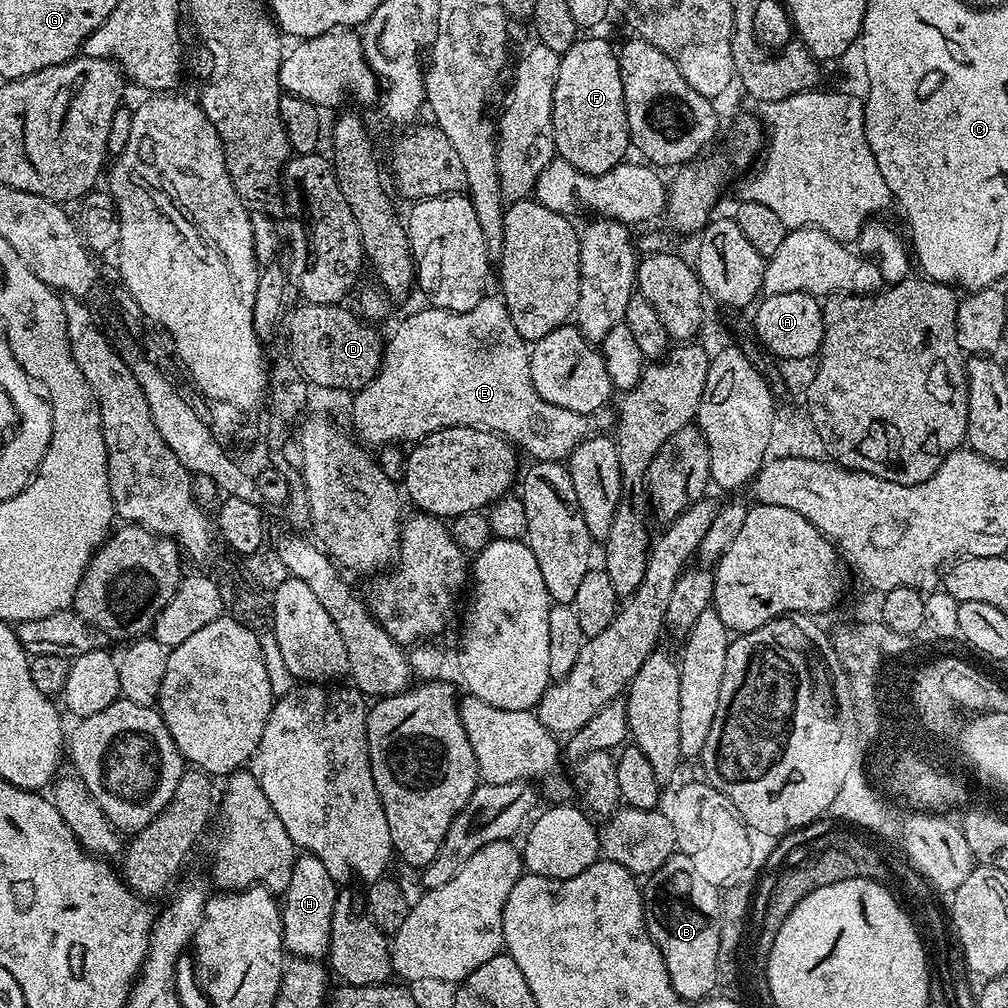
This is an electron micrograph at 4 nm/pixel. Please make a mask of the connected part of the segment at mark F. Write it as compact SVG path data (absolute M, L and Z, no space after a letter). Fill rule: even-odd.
M596 34L589 40L577 39L560 57L558 66L558 82L554 82L554 110L552 125L554 126L554 142L556 155L580 170L582 174L596 176L604 175L614 167L618 167L630 152L630 137L628 134L628 119L622 94L622 74L620 73L620 58L615 47L611 48L604 40L599 40Z

